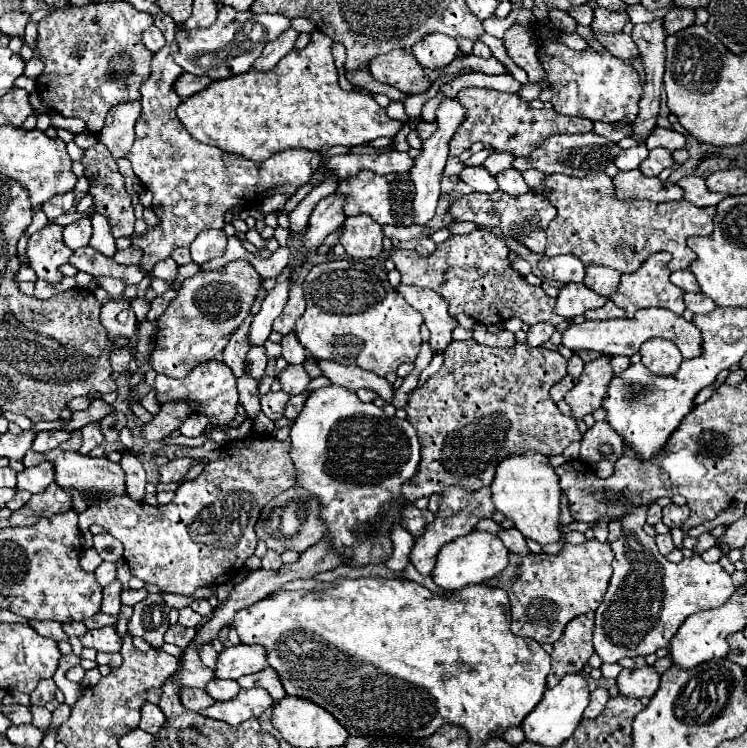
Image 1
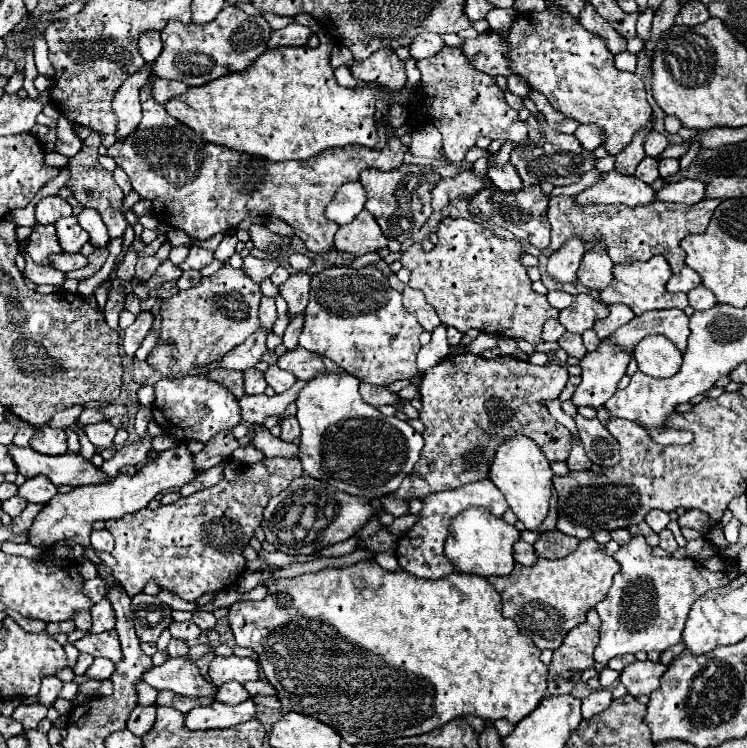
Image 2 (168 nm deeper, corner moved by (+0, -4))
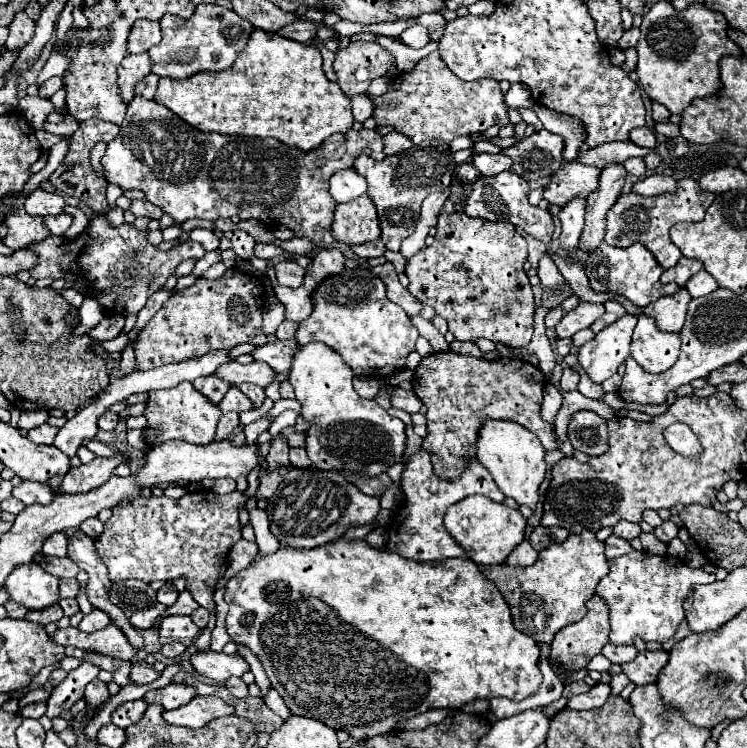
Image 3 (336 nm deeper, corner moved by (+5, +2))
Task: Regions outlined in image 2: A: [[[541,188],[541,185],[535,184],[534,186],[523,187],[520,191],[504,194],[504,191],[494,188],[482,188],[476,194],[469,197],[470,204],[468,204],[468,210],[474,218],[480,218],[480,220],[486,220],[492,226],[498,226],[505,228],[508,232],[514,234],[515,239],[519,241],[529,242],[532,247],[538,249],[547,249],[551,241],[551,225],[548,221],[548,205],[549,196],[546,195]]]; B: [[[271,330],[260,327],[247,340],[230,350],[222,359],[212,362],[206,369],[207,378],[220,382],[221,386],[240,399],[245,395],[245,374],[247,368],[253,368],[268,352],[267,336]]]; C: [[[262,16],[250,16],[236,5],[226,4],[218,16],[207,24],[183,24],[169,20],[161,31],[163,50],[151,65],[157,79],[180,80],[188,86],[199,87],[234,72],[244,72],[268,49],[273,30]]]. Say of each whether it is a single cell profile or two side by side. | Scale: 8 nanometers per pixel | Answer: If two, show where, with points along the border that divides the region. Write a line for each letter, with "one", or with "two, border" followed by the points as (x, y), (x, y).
A: one
B: two, border (206, 371), (218, 365), (222, 368), (243, 371)
C: one

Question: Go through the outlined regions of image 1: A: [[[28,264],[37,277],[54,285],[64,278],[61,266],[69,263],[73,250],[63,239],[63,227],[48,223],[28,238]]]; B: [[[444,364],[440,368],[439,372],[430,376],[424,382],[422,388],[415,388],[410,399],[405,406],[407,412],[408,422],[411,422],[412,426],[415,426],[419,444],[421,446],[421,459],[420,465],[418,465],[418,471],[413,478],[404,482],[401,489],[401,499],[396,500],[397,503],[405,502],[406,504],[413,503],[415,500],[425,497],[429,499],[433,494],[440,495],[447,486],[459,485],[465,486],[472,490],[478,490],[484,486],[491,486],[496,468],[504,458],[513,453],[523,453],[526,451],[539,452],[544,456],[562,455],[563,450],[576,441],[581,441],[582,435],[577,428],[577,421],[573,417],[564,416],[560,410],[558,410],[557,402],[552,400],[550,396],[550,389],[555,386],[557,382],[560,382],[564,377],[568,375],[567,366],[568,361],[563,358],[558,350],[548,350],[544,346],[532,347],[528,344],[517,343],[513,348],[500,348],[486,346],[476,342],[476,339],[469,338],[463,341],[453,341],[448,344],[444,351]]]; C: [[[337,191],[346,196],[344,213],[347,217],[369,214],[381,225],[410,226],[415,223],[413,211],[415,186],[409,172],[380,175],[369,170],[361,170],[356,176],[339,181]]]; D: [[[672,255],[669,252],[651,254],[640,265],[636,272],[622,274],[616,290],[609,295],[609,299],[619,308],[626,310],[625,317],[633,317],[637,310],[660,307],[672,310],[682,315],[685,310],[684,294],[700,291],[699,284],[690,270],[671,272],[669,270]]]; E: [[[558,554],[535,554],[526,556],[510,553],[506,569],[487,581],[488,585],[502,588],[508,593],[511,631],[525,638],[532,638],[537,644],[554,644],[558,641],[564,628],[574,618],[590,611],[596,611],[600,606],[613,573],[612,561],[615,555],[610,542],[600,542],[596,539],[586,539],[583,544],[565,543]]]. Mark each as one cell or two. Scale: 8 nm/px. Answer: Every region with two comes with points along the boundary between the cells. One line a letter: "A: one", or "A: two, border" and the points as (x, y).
A: one
B: one
C: one
D: two, border (671, 272), (668, 278), (684, 293)
E: one

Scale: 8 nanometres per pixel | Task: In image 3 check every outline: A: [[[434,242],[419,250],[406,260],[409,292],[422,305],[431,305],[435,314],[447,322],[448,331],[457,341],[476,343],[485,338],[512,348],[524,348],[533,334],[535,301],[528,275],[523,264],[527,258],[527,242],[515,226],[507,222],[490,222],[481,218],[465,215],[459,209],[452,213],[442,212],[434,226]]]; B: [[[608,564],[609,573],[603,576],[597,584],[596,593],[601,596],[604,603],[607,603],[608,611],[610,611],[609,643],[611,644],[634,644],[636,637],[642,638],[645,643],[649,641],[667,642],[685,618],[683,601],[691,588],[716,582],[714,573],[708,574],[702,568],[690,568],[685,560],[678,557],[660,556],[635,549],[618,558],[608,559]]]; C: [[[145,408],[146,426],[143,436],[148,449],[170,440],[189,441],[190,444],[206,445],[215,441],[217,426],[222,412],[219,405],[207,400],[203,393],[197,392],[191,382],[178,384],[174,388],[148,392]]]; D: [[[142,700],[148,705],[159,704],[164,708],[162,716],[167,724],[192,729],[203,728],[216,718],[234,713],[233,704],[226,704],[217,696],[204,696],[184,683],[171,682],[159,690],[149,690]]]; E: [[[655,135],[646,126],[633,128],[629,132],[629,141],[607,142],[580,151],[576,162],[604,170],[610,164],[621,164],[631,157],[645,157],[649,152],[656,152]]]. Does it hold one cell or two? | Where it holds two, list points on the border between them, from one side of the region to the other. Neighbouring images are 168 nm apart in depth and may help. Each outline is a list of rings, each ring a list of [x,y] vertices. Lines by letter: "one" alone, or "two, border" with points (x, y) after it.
A: one
B: one
C: one
D: two, border (200, 693), (186, 703), (164, 711)
E: two, border (629, 141), (643, 147), (655, 149)

